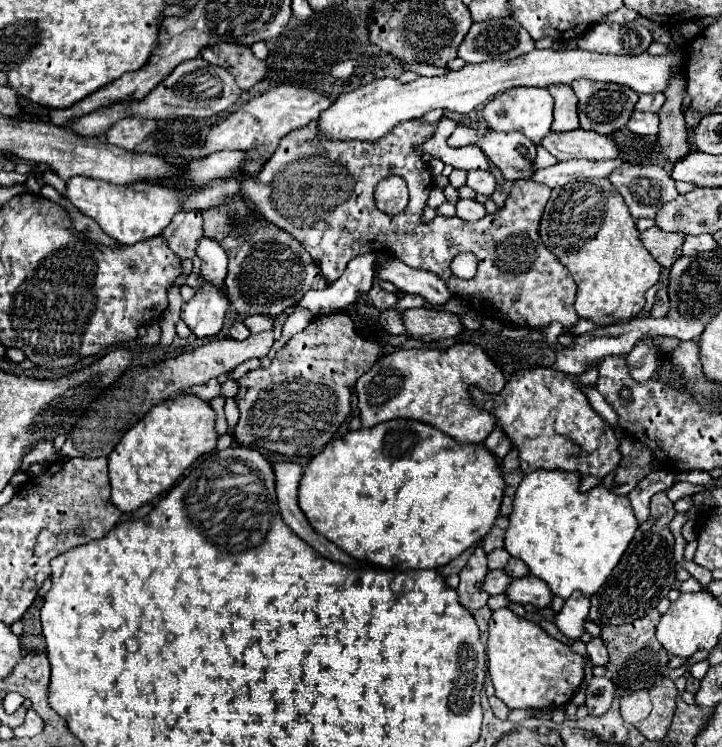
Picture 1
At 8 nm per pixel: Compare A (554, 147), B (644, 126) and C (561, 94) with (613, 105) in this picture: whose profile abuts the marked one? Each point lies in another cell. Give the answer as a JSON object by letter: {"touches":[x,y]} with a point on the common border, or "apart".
{"A":{"touches":[595,131]},"B":{"touches":[629,118]},"C":{"touches":[577,105]}}

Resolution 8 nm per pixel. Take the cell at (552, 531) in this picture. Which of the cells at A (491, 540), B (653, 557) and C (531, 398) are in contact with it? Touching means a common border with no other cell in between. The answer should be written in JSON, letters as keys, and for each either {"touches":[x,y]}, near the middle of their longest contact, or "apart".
{"A":{"touches":[505,532]},"B":{"touches":[619,560]},"C":{"touches":[567,470]}}

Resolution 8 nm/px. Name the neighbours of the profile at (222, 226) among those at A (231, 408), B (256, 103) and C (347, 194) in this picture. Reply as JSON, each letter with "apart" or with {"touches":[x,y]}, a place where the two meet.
{"A":"apart","B":"apart","C":{"touches":[296,239]}}

